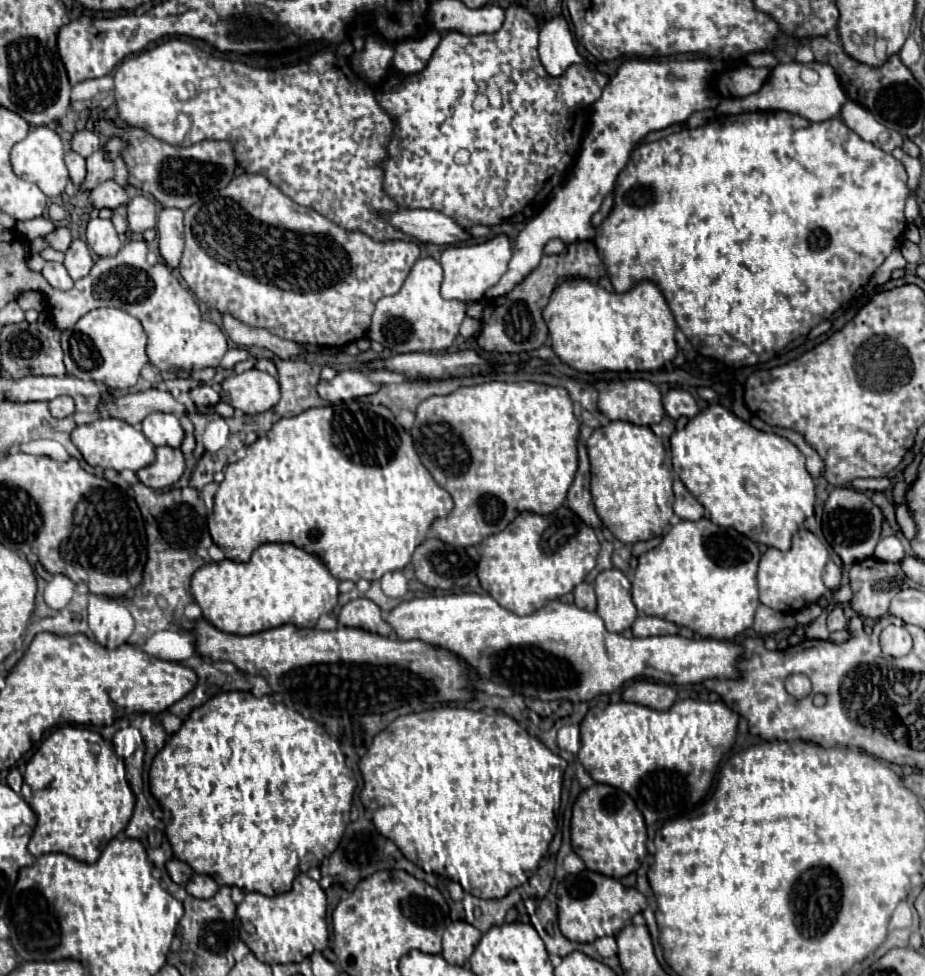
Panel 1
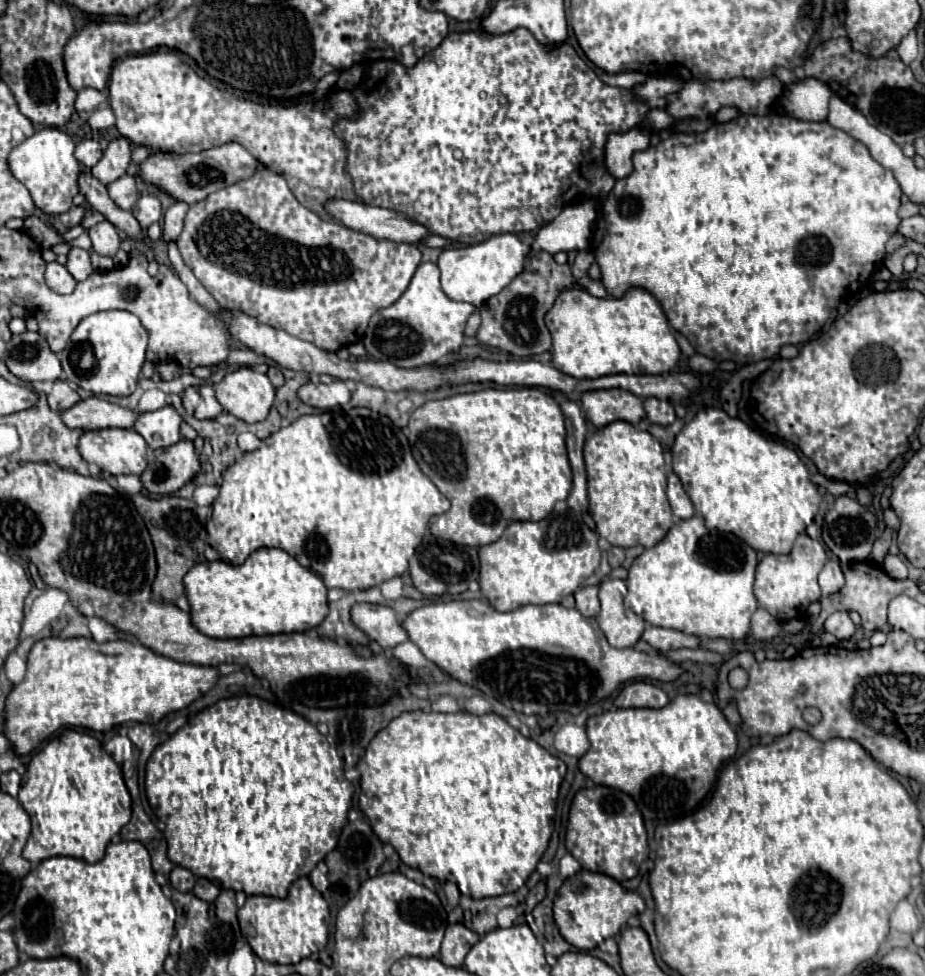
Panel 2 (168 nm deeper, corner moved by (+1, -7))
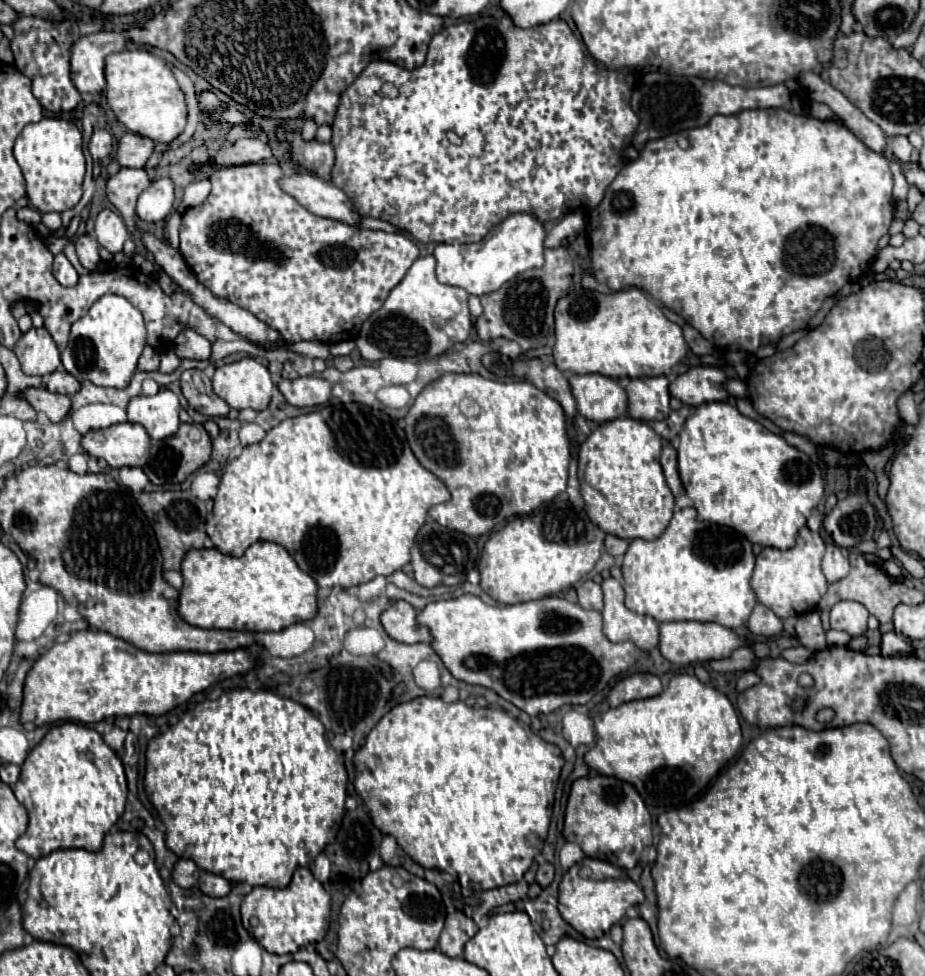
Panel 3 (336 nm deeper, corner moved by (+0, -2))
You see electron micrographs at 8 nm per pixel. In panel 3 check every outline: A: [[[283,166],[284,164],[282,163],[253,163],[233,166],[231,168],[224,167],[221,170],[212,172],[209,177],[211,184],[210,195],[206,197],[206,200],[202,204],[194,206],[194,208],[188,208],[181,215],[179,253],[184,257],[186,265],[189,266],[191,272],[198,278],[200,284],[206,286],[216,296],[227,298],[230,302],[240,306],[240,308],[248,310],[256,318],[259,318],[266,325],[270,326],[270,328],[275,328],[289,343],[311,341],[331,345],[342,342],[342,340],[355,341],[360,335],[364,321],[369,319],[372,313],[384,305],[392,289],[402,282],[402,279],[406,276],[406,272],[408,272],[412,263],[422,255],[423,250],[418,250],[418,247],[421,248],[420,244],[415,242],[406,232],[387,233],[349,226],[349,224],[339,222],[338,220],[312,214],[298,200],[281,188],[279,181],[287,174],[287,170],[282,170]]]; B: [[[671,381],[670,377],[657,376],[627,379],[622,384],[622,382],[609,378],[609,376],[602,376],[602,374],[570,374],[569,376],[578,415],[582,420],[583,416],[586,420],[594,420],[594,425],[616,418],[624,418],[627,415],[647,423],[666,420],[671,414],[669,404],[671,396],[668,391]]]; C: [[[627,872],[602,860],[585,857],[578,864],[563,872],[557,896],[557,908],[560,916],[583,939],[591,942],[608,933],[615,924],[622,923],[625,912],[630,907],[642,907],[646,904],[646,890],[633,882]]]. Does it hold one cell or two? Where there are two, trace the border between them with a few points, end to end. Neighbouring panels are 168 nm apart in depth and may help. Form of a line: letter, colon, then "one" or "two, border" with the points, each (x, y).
A: one
B: two, border (623, 383), (627, 394), (629, 414)
C: one

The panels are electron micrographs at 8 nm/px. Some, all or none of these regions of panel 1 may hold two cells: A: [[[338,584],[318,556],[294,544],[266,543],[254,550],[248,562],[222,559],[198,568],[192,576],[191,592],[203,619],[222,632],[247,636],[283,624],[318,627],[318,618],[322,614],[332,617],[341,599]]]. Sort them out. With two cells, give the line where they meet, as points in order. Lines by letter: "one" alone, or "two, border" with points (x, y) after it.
A: one

